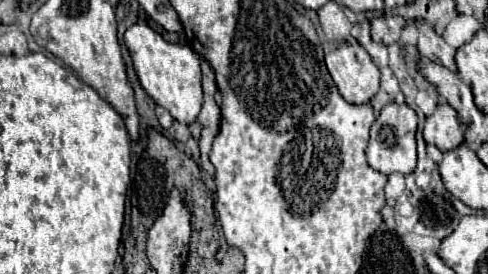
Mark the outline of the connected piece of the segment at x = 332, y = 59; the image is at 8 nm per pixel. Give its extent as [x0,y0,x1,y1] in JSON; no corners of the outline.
[326,43,380,105]

